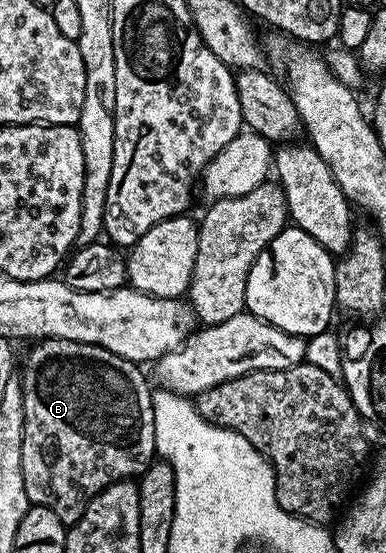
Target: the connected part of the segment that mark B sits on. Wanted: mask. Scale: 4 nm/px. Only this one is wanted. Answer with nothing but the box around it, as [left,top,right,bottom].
[20,339,157,525]

